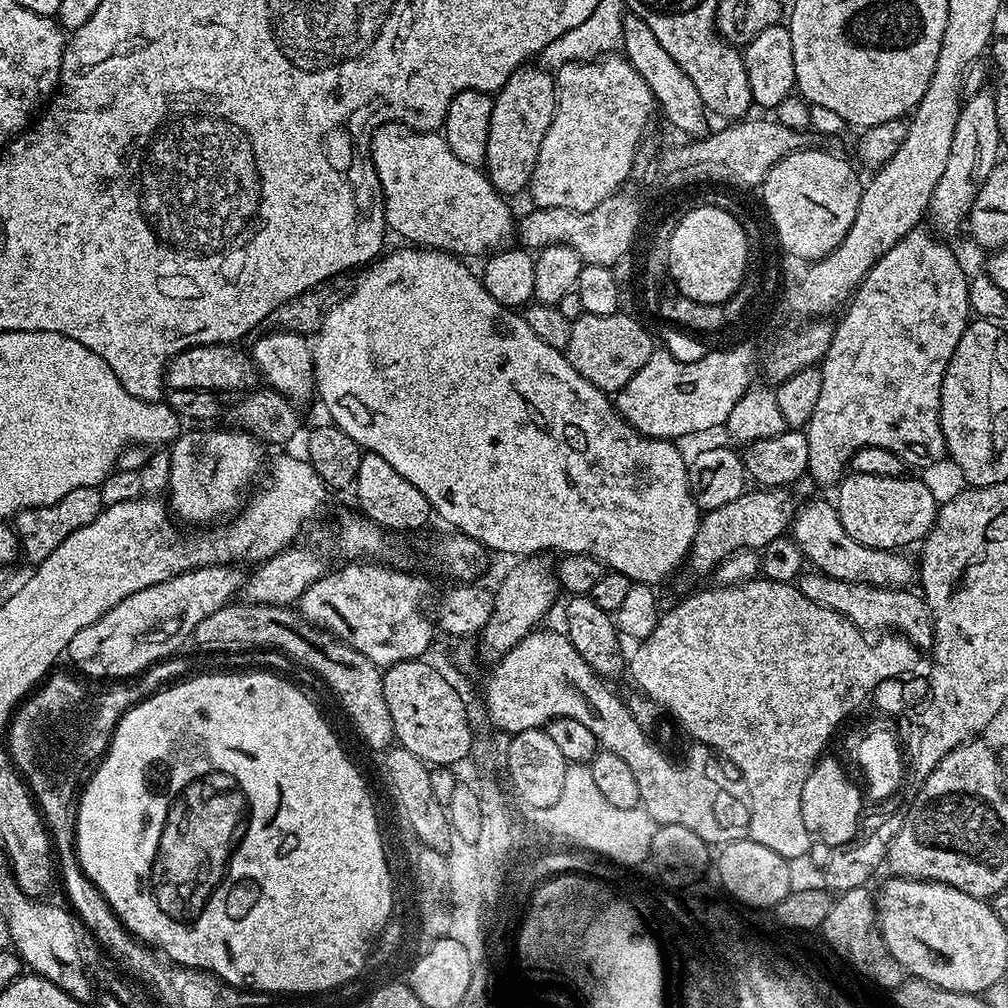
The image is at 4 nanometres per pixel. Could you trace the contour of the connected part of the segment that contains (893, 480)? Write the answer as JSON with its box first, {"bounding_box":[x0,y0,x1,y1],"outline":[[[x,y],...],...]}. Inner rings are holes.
{"bounding_box":[834,472,938,550],"outline":[[[852,472],[839,481],[835,489],[834,503],[838,510],[838,518],[842,518],[842,526],[846,526],[846,534],[854,538],[854,542],[862,542],[862,546],[871,548],[887,548],[889,550],[907,549],[907,544],[919,545],[936,521],[938,503],[929,487],[920,478],[901,474],[899,476],[879,476],[878,474],[862,474]]]}

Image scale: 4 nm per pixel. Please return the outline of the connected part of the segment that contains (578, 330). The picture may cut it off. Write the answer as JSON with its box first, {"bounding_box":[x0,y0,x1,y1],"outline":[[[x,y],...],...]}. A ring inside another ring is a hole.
{"bounding_box":[566,311,654,394],"outline":[[[619,311],[614,314],[585,312],[572,321],[570,342],[566,349],[570,366],[574,366],[586,382],[598,386],[598,390],[609,394],[621,392],[626,382],[630,382],[630,378],[646,366],[654,351],[651,334],[636,319],[635,315],[624,315]]]}

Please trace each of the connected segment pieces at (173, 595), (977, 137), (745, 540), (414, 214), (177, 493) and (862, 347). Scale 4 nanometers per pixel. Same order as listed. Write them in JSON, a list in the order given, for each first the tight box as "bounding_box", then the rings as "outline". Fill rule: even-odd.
[{"bounding_box":[66,564,246,680],"outline":[[[207,564],[204,568],[195,568],[189,572],[178,574],[174,578],[170,578],[166,582],[158,582],[158,586],[146,586],[146,590],[138,590],[138,594],[130,594],[130,598],[122,598],[122,602],[118,602],[118,606],[114,606],[106,614],[102,614],[102,618],[98,618],[90,626],[86,626],[82,630],[78,630],[78,634],[74,634],[74,638],[70,638],[68,643],[68,651],[66,653],[67,659],[72,659],[72,664],[77,673],[83,674],[88,678],[95,678],[98,680],[118,680],[121,678],[135,678],[145,670],[152,667],[153,664],[163,661],[165,658],[171,657],[180,647],[183,646],[187,640],[195,633],[198,622],[202,622],[202,618],[210,618],[210,614],[214,614],[214,610],[223,608],[225,604],[233,599],[232,596],[241,591],[242,585],[246,579],[245,573],[239,567],[229,566],[226,564]]]},{"bounding_box":[928,90,1002,238],"outline":[[[985,90],[967,97],[958,114],[958,126],[954,126],[954,142],[950,142],[950,158],[946,158],[946,170],[942,170],[942,178],[938,178],[938,186],[934,186],[934,194],[928,203],[933,224],[931,227],[941,237],[949,238],[959,228],[961,231],[965,227],[966,217],[978,190],[982,190],[986,178],[996,169],[996,155],[1000,147],[1002,141],[992,92]]]},{"bounding_box":[687,488,798,572],"outline":[[[760,488],[756,492],[752,491],[746,490],[734,498],[734,502],[726,502],[726,506],[718,506],[701,515],[692,549],[688,551],[687,567],[692,567],[696,572],[712,572],[739,548],[765,548],[774,542],[774,538],[789,531],[798,507],[798,500],[791,496],[791,491],[788,488]]]},{"bounding_box":[370,122,514,258],"outline":[[[395,122],[384,124],[372,133],[370,155],[380,189],[384,192],[385,225],[391,231],[393,228],[398,235],[405,236],[408,239],[405,241],[469,258],[483,257],[493,250],[503,249],[513,239],[514,216],[512,220],[509,201],[496,191],[496,187],[477,165],[462,162],[462,158],[453,154],[439,131],[418,132]]]},{"bounding_box":[166,431,264,526],"outline":[[[185,431],[170,445],[172,453],[168,456],[166,500],[177,517],[180,515],[182,519],[196,524],[192,526],[212,526],[239,512],[246,500],[243,492],[249,491],[248,483],[255,478],[256,471],[264,460],[261,441],[252,433],[227,431]]]},{"bounding_box":[806,226,972,485],"outline":[[[924,226],[912,228],[875,263],[861,280],[854,297],[845,307],[845,310],[847,309],[846,314],[841,318],[839,324],[837,322],[833,327],[830,346],[819,365],[822,374],[822,391],[818,394],[818,406],[814,406],[814,414],[806,425],[808,441],[810,442],[810,462],[808,463],[807,475],[810,480],[812,476],[812,480],[816,484],[833,483],[832,485],[835,485],[851,465],[854,453],[859,448],[866,446],[878,446],[882,450],[890,450],[894,454],[898,454],[905,465],[912,467],[913,464],[916,470],[923,470],[930,466],[934,462],[932,456],[937,456],[939,460],[945,459],[948,447],[944,441],[942,426],[940,425],[940,391],[942,390],[942,378],[948,369],[950,358],[953,357],[954,350],[957,349],[958,342],[961,341],[962,334],[970,323],[972,314],[969,306],[968,286],[970,278],[968,274],[964,274],[955,254],[945,245],[947,243],[938,239],[933,233],[928,234],[929,229],[925,228]]]}]

